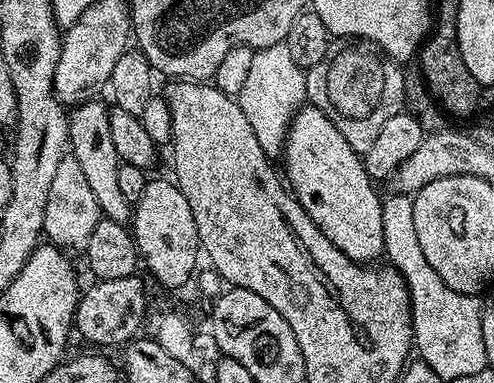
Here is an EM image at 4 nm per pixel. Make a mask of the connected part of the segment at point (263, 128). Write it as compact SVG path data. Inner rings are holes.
M285 43L254 50L254 61L250 64L238 102L242 113L246 113L246 121L250 121L250 125L254 127L254 137L258 137L258 145L262 145L269 157L279 156L283 152L288 126L305 102L308 93L305 74L305 68L294 65L294 56Z

